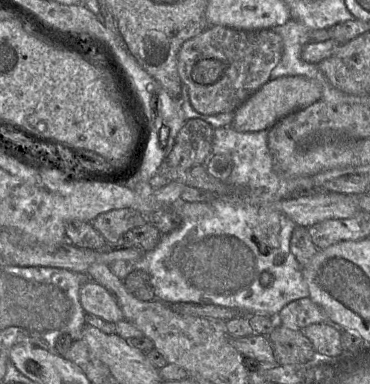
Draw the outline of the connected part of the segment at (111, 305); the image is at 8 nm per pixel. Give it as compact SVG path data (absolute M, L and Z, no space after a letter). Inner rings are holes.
M88 280L81 286L80 303L86 314L115 324L124 320L116 299L107 289L93 280Z

